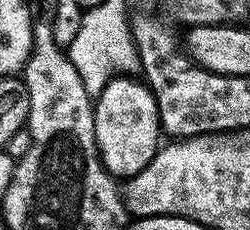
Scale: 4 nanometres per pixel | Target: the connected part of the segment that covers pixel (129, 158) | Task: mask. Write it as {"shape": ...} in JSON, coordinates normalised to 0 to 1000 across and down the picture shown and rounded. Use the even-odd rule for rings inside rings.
{"shape":[[[464,330],[388,417],[380,496],[380,609],[400,691],[440,765],[500,783],[560,752],[612,696],[640,643],[640,496],[620,404],[512,330]]]}

